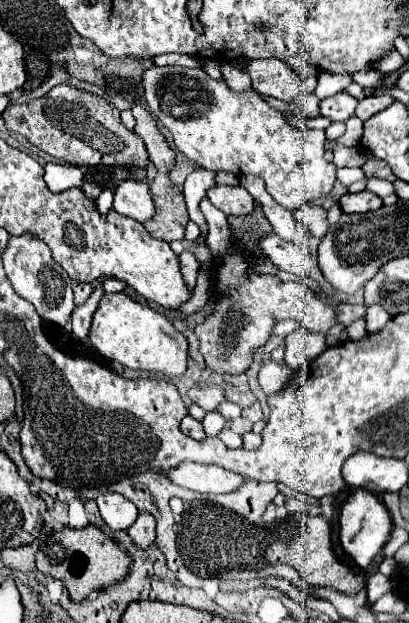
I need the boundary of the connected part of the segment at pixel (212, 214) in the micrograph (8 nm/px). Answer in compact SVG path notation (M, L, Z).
M207 198L201 200L199 208L205 214L205 220L209 226L209 234L207 234L205 244L209 246L213 258L221 258L231 244L231 228L229 228L227 216L221 210L217 210Z

